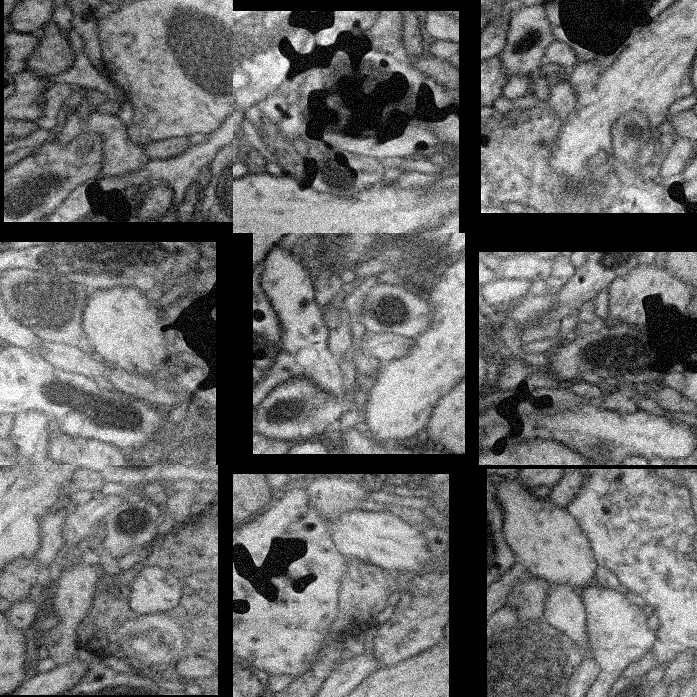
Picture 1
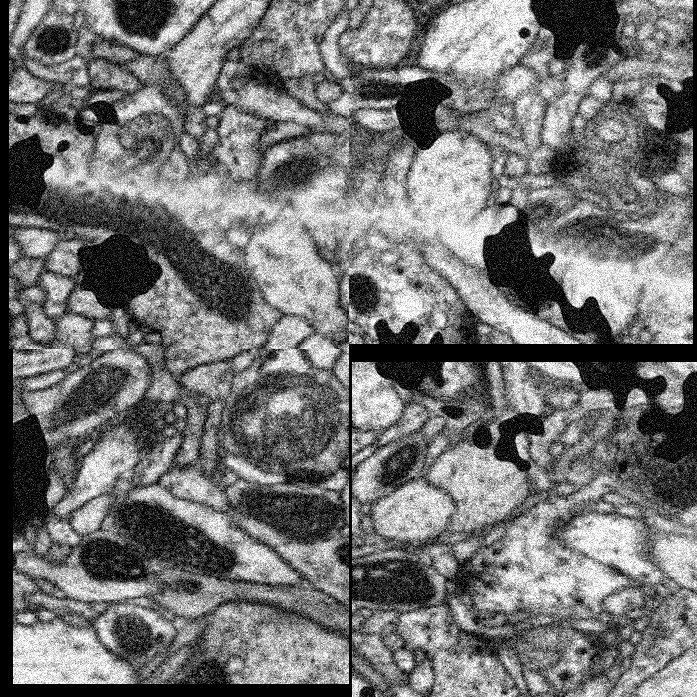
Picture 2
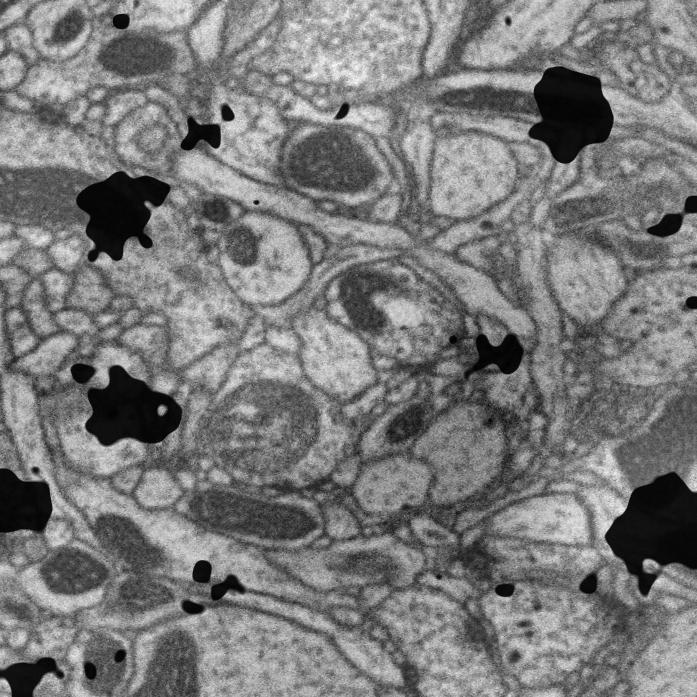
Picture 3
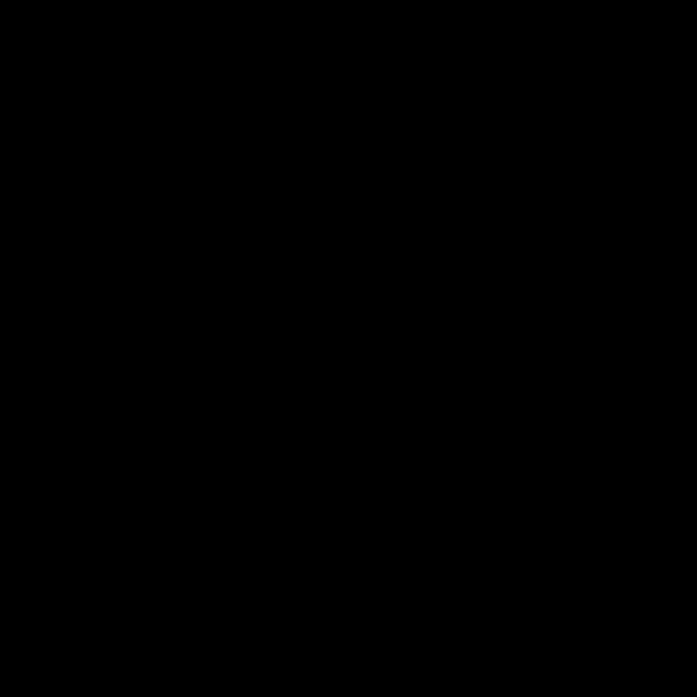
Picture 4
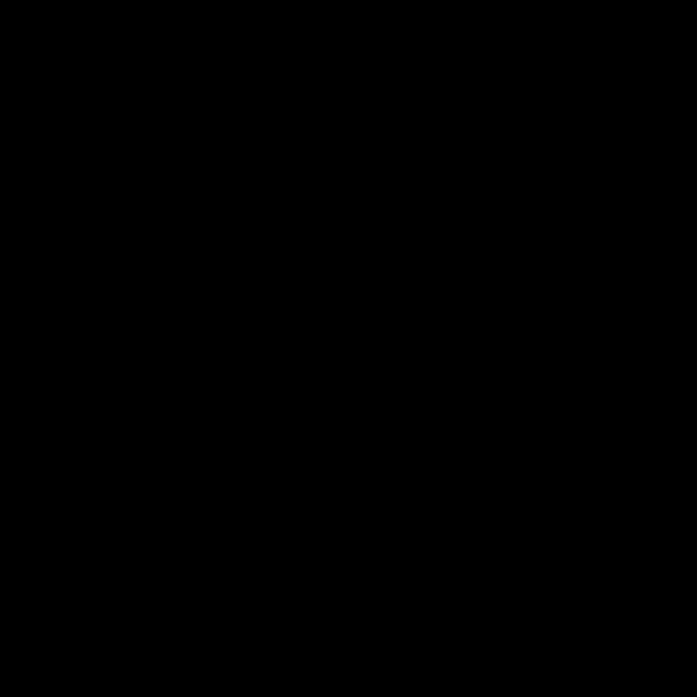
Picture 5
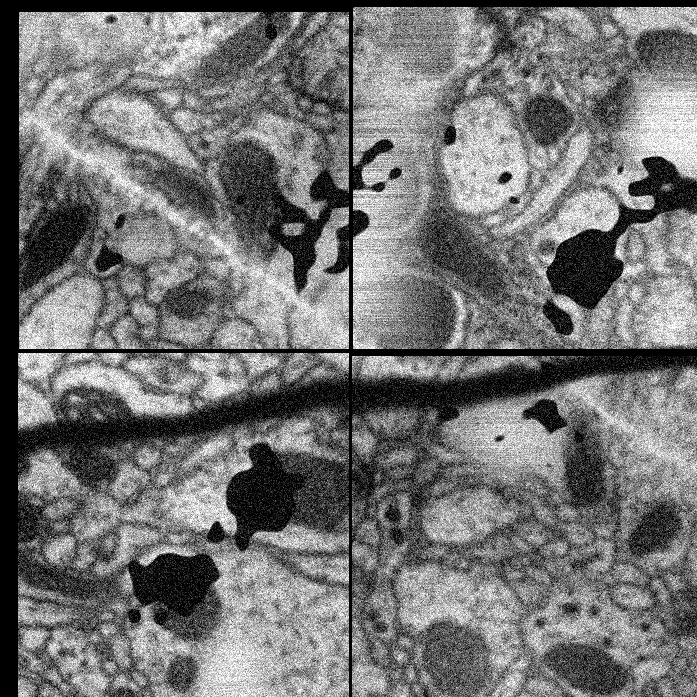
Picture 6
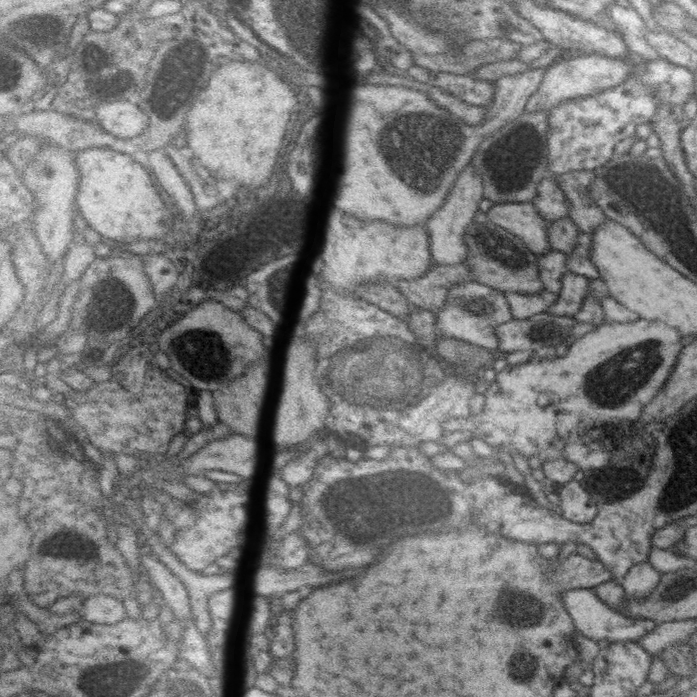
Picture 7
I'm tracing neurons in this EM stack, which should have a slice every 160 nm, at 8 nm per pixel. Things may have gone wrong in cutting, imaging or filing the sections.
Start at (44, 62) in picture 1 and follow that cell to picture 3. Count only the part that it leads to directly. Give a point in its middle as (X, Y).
(91, 292)

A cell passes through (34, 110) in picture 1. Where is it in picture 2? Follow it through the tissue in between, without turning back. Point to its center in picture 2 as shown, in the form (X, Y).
(74, 335)

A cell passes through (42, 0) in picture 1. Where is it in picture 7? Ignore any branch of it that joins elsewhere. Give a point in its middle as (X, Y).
(521, 219)

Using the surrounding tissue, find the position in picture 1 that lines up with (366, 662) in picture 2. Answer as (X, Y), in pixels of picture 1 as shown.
(598, 434)

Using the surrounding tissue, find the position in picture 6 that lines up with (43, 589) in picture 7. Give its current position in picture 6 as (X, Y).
(675, 581)

